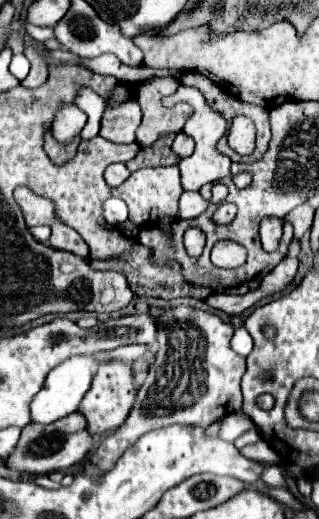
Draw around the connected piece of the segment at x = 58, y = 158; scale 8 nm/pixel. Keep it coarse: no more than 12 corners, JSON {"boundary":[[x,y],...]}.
{"boundary":[[46,134],[44,150],[54,164],[64,164],[76,154],[78,144],[62,148]]}

